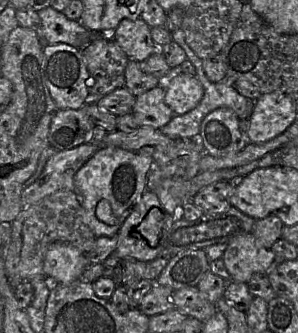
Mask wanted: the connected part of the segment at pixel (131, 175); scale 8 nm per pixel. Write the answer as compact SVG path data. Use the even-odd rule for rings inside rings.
M104 146L76 172L75 191L82 200L87 223L96 237L117 236L124 220L146 190L147 176L153 167L154 163L147 155Z

